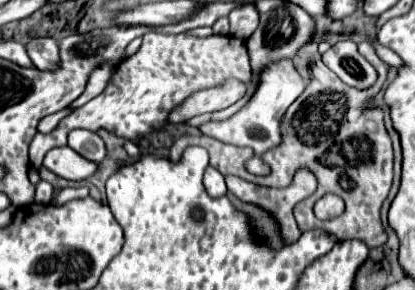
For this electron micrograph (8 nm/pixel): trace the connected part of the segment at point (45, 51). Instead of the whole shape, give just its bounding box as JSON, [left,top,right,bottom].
[25,38,57,70]

